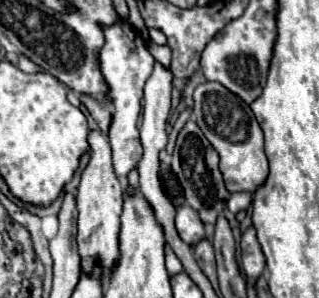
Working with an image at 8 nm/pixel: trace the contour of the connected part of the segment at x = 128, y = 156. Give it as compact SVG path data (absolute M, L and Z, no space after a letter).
M117 21L111 27L103 27L105 33L105 45L101 49L99 61L103 77L109 85L109 103L113 103L113 123L109 129L109 143L113 147L113 169L119 179L125 179L131 169L137 167L137 161L141 159L141 141L139 141L139 115L141 115L141 99L143 99L143 87L145 81L151 77L155 59L149 53L145 41L141 35L133 31L133 27L125 21Z

